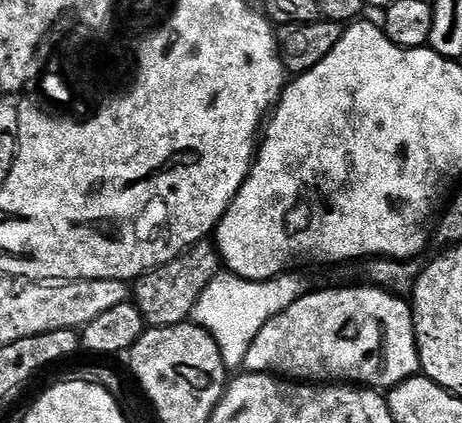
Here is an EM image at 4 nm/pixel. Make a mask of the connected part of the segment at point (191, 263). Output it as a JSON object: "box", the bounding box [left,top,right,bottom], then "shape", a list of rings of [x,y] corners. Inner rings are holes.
{"box":[132,242,222,328],"shape":[[[213,242],[194,243],[190,250],[177,259],[159,267],[153,267],[147,275],[141,275],[132,287],[132,301],[138,306],[147,328],[171,327],[187,322],[194,314],[200,293],[208,289],[211,281],[220,274],[222,256]]]}

